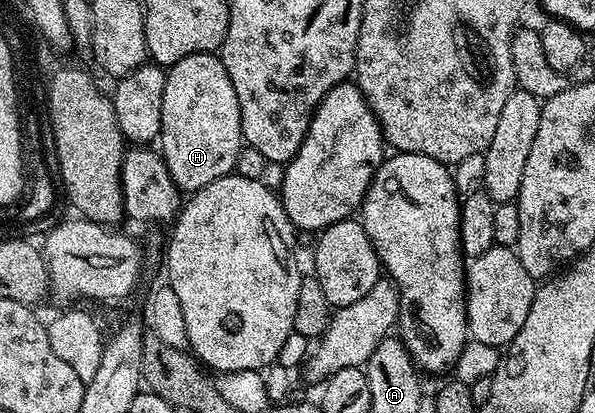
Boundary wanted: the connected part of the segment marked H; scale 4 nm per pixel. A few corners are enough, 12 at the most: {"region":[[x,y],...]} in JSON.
{"region":[[220,57],[168,67],[159,153],[192,192],[234,173],[241,113]]}

